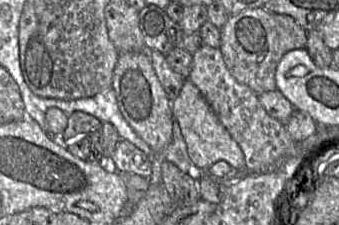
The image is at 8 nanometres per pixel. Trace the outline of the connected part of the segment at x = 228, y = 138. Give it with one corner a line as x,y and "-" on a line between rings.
190,80
184,81
179,95
171,101
171,109
186,142
188,155
195,166
201,170
208,170
214,163
223,160
236,171
246,171
242,149
218,120
200,90

